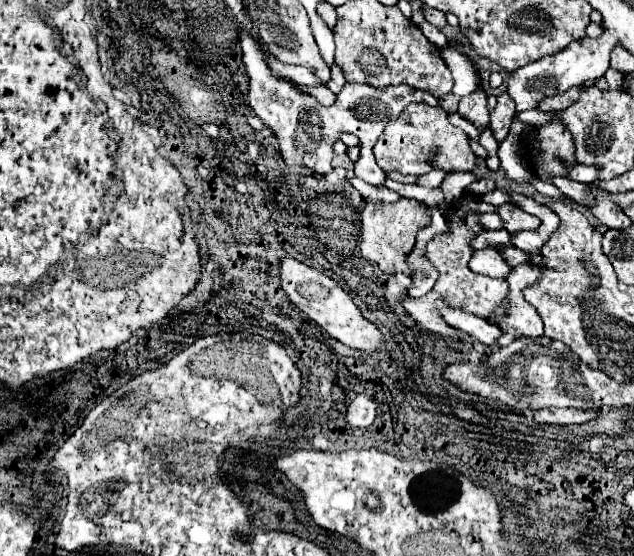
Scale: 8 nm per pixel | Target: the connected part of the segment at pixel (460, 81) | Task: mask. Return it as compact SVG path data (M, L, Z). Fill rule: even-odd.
M446 46L446 50L442 52L442 60L446 62L446 66L452 72L452 78L454 78L452 92L456 96L466 96L478 86L478 82L480 82L478 72L472 68L472 64L466 60L466 56L462 52Z

